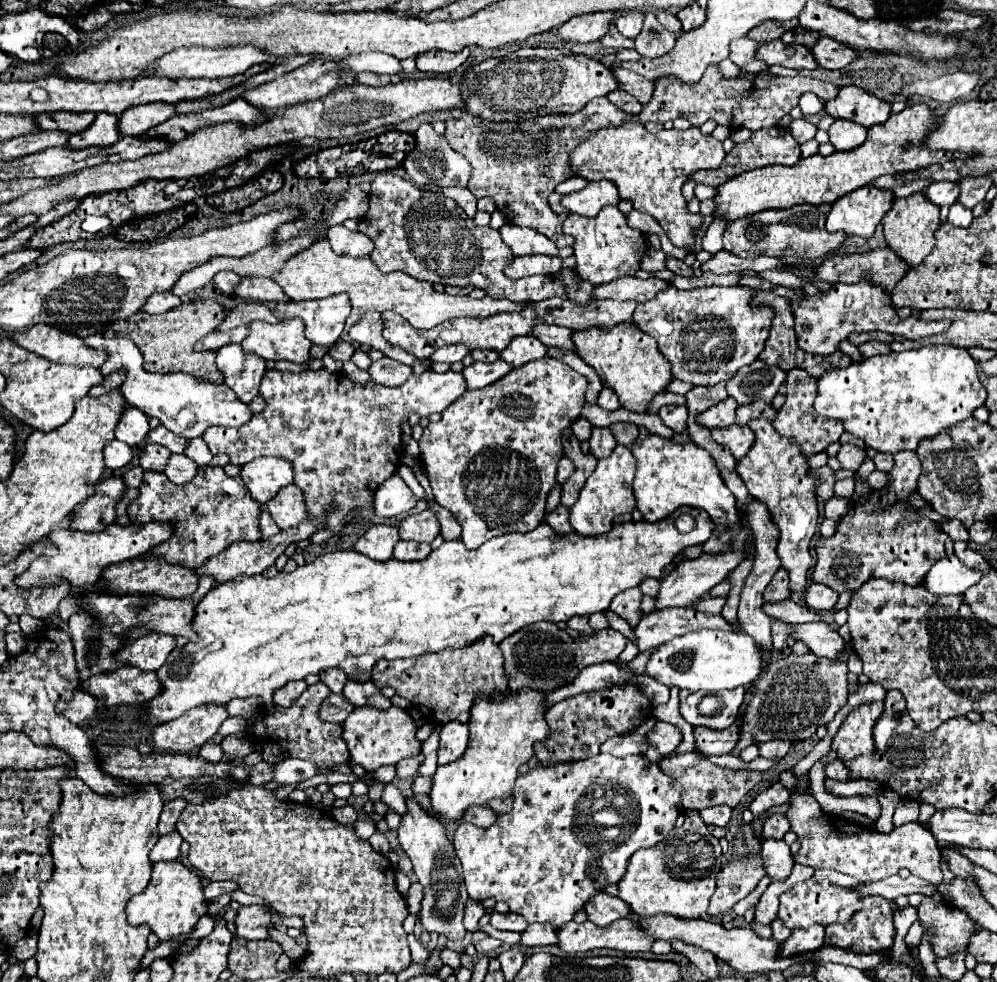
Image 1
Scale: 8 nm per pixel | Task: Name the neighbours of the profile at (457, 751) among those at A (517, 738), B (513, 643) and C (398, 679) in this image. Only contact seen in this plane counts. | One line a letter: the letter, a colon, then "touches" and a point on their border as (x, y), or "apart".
A: touches (463, 752)
B: apart
C: touches (455, 721)

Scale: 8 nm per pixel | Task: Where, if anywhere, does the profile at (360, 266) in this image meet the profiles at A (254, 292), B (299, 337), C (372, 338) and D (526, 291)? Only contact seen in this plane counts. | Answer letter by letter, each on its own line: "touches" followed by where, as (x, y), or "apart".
A: touches (281, 288)
B: apart
C: touches (367, 312)
D: touches (398, 270)

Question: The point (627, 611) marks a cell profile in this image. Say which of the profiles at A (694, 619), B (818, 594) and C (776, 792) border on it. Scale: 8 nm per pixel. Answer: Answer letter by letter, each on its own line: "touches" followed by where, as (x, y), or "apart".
A: touches (639, 622)
B: apart
C: apart

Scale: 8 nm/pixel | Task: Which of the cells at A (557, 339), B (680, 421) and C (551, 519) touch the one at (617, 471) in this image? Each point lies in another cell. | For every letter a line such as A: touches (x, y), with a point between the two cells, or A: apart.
A: apart
B: apart
C: touches (568, 519)

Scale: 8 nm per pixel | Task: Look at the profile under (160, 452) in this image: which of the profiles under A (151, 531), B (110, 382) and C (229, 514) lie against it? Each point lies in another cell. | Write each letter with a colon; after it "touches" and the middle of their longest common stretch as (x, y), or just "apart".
A: apart
B: apart
C: touches (153, 471)

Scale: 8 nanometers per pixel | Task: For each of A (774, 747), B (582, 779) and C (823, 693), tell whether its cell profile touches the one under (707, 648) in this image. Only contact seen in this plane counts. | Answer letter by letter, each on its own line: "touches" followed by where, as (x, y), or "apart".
A: apart
B: apart
C: touches (760, 675)

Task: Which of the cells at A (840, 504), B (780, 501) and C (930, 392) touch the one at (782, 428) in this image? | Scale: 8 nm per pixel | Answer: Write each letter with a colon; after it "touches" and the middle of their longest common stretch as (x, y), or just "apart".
A: apart
B: touches (791, 437)
C: touches (821, 414)

